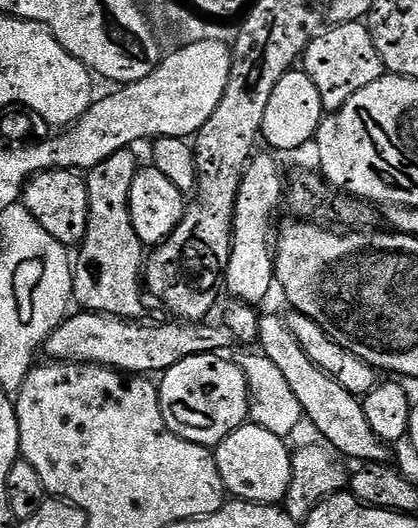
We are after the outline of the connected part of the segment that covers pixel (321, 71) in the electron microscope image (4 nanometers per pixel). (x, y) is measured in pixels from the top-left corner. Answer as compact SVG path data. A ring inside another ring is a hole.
M364 21L337 23L321 30L304 50L302 69L310 77L310 81L314 81L318 97L322 97L322 105L328 113L342 109L342 105L350 101L354 93L366 89L366 85L374 85L374 81L378 81L386 73L369 24Z

